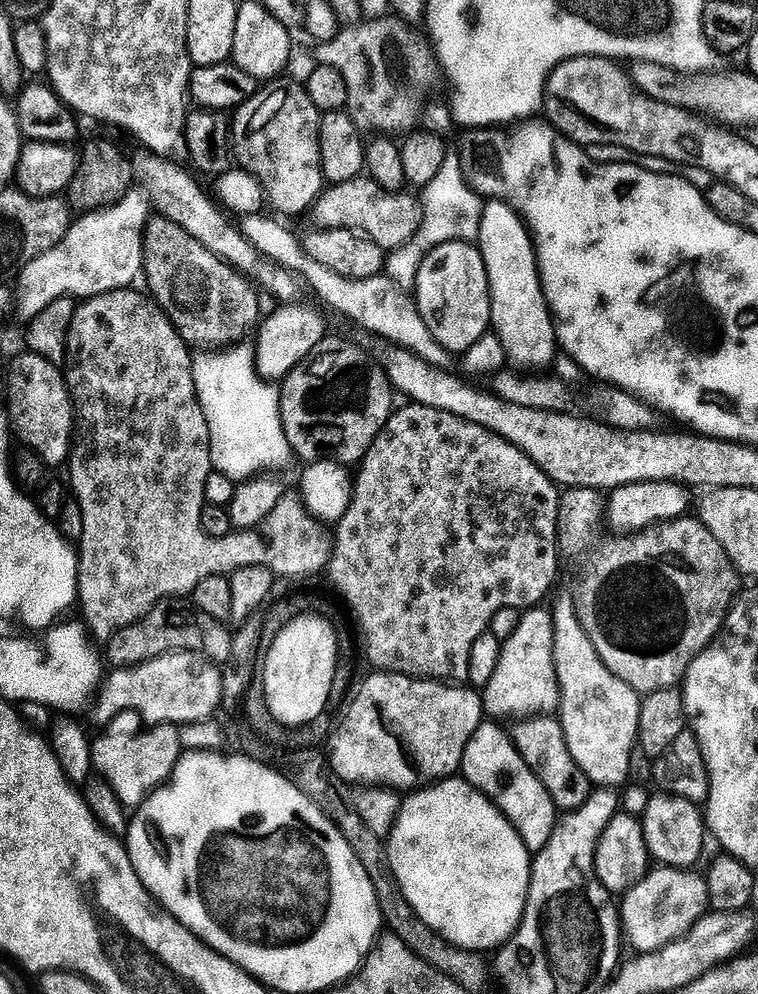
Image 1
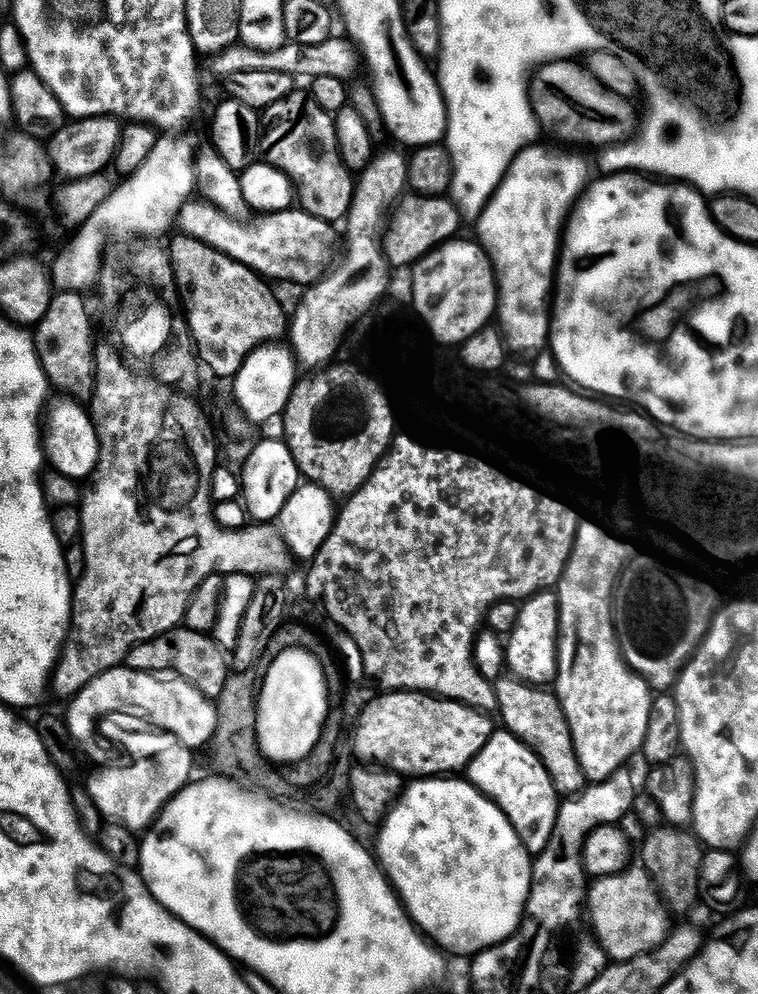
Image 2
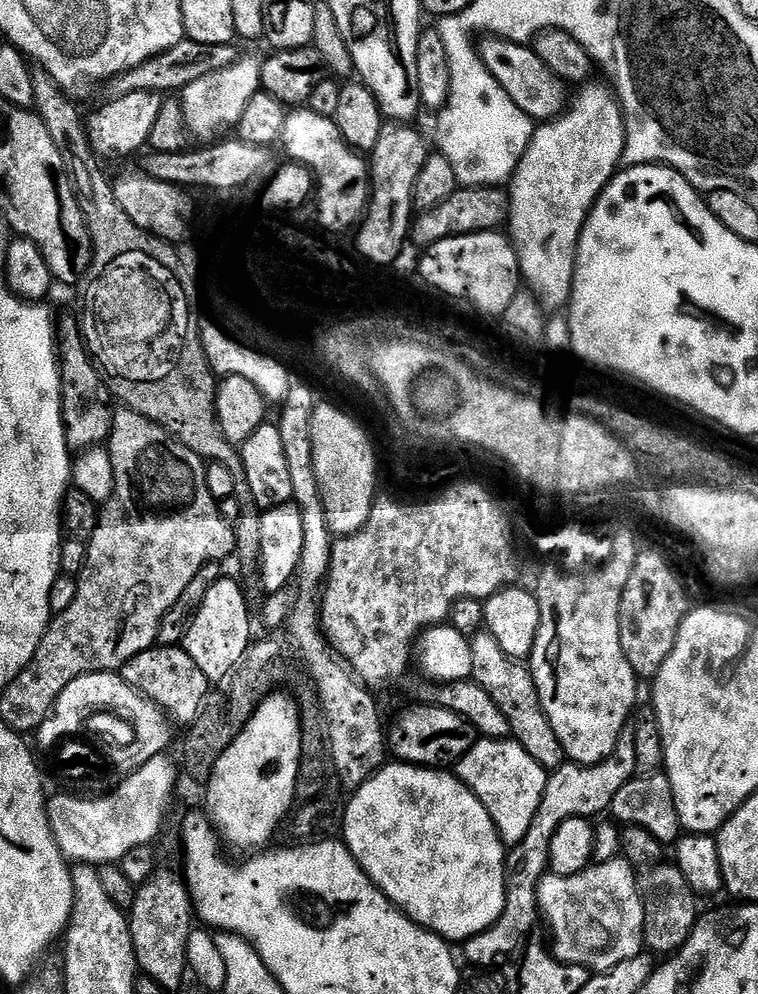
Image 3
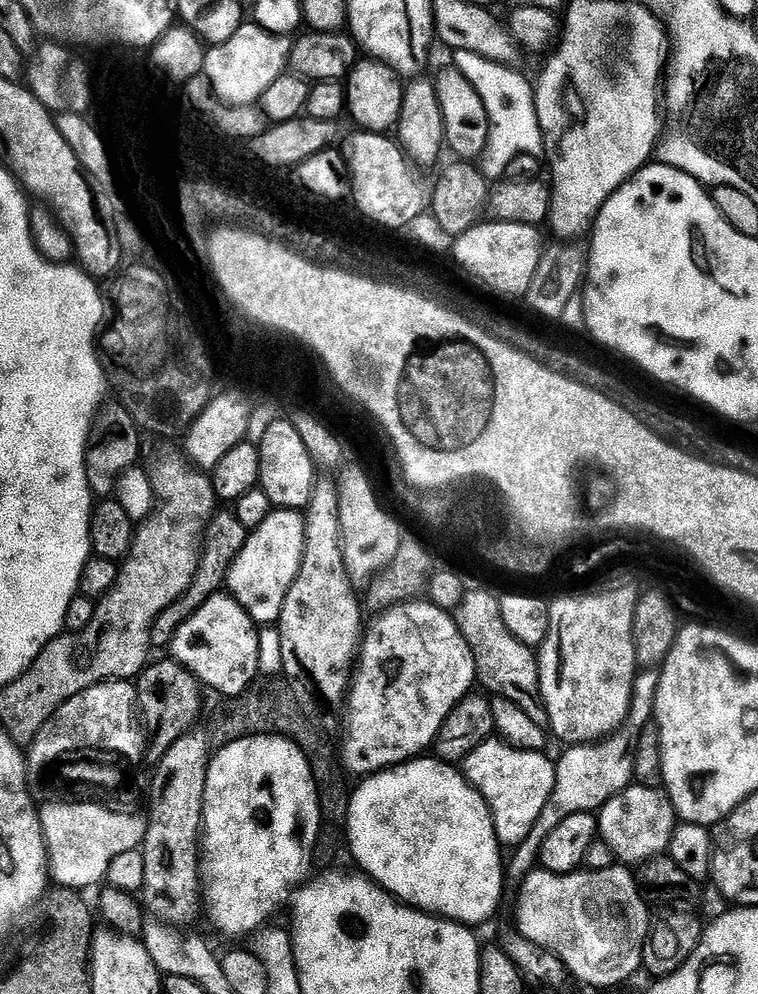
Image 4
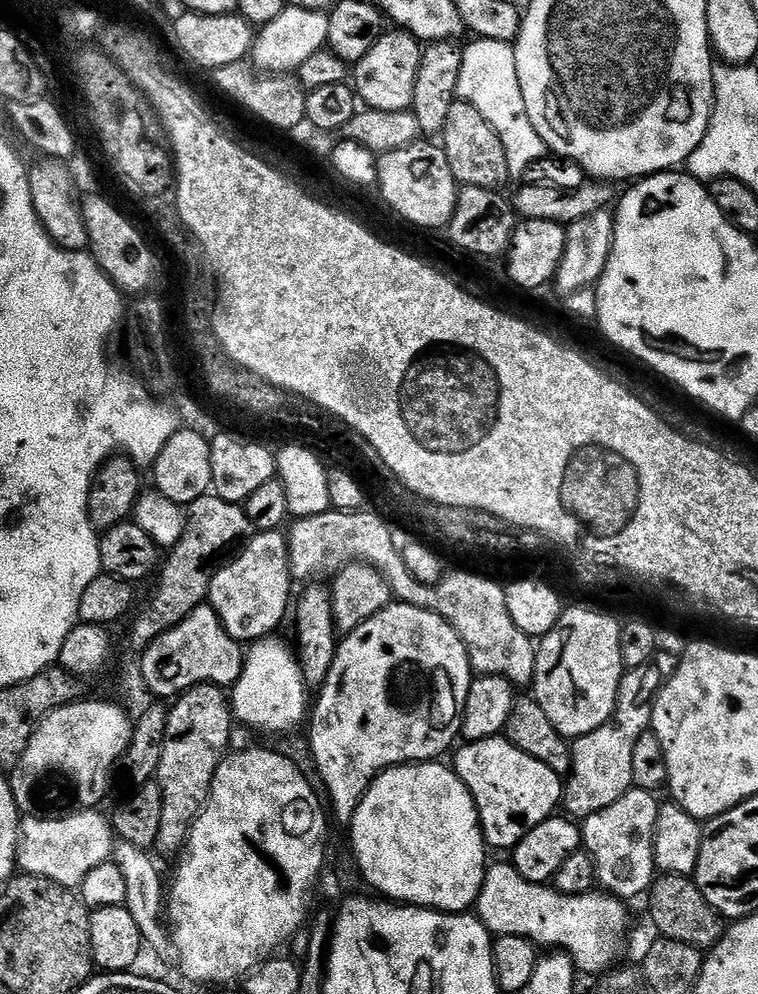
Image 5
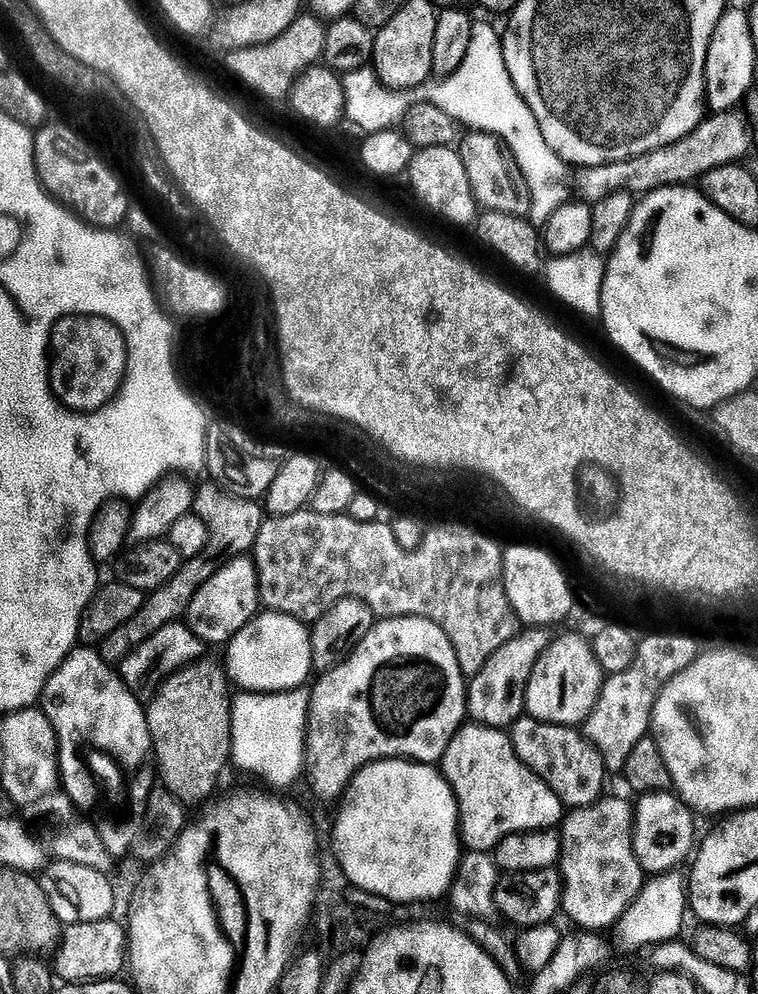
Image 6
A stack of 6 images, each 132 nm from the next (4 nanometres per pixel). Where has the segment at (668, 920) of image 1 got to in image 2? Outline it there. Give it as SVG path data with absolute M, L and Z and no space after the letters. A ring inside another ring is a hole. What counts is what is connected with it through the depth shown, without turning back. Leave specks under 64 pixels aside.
M630 867L593 879L592 889L590 884L586 892L586 912L588 908L588 916L592 919L591 931L612 962L630 960L657 948L670 933L670 913L664 907L652 877L643 867Z

